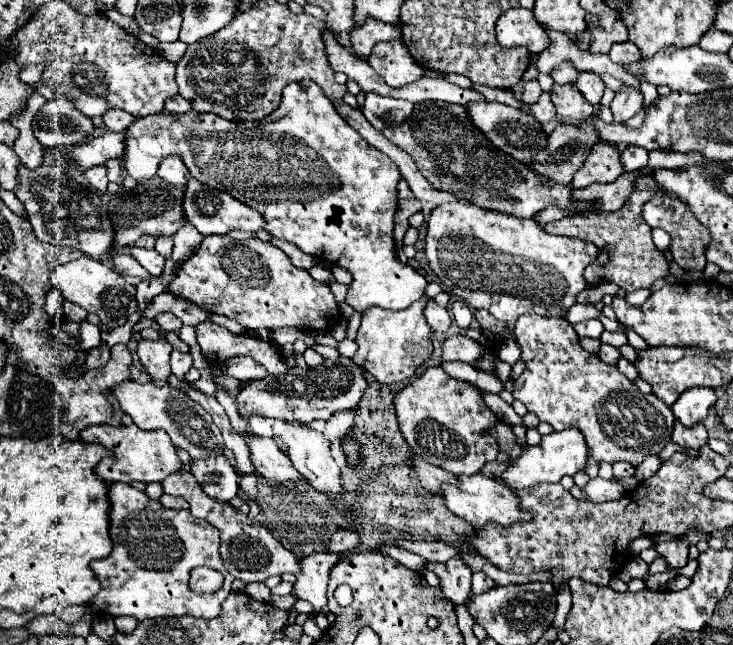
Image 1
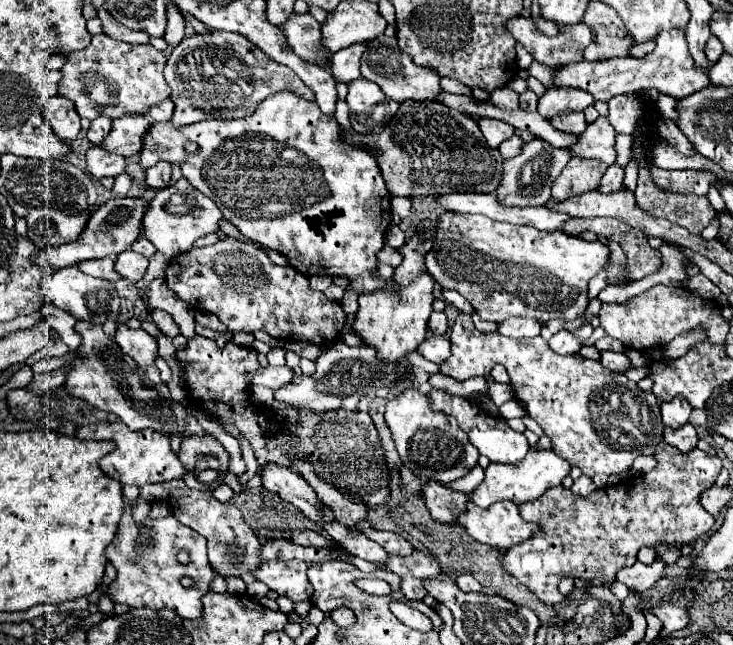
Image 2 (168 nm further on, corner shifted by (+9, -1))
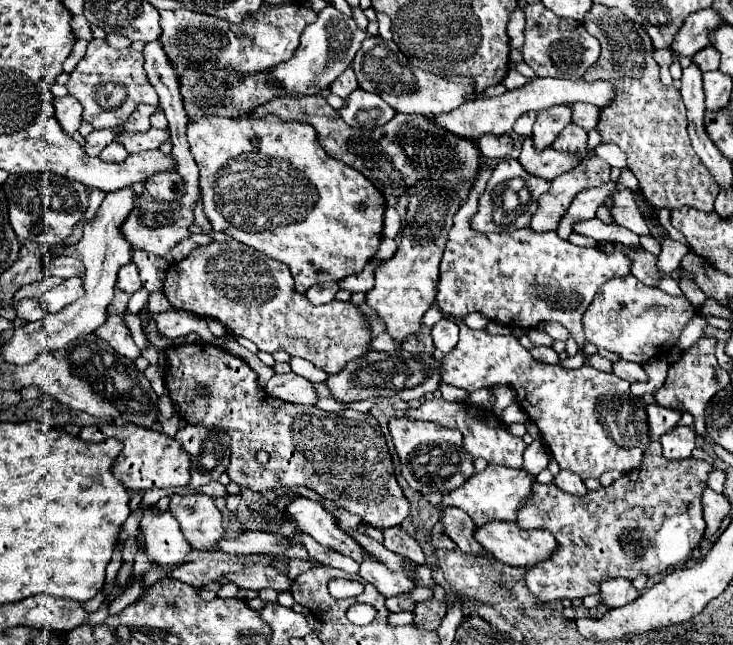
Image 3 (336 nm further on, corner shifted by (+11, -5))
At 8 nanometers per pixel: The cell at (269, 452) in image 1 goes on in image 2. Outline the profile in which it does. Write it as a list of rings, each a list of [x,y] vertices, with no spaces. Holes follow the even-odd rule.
[[[267,463],[267,467],[261,467],[259,473],[265,489],[281,495],[281,499],[299,507],[311,521],[315,523],[321,521],[321,517],[317,515],[319,499],[311,485],[299,473],[277,463]]]

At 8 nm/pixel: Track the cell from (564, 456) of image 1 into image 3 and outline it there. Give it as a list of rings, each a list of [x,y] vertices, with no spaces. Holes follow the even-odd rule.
[[[487,465],[481,473],[473,473],[469,481],[465,481],[459,489],[445,493],[443,501],[439,503],[439,509],[445,507],[459,507],[463,509],[477,527],[483,527],[491,521],[515,521],[517,509],[531,497],[531,485],[535,477],[529,473],[513,471],[501,465]]]

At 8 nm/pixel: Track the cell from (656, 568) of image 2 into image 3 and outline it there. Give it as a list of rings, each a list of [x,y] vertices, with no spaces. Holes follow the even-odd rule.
[[[607,579],[605,583],[601,583],[599,587],[599,597],[601,597],[601,605],[607,607],[621,607],[631,603],[635,597],[639,595],[637,589],[633,589],[631,581],[627,579]]]

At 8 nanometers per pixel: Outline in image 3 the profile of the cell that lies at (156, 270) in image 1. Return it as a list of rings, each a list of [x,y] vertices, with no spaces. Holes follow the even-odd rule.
[[[129,263],[125,265],[121,271],[119,271],[119,279],[117,279],[117,287],[125,293],[135,293],[137,289],[141,289],[141,279],[139,279],[139,271],[135,267],[135,263]]]

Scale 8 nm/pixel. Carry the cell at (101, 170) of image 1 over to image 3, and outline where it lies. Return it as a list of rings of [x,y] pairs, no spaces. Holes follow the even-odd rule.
[[[113,141],[113,143],[109,143],[103,151],[101,151],[101,159],[103,161],[109,161],[109,163],[121,163],[121,161],[125,161],[127,159],[127,151],[125,151],[125,147],[121,145],[121,143],[117,143],[117,141]]]

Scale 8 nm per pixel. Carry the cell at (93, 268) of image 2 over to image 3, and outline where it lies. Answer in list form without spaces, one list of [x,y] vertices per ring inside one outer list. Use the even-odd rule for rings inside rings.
[[[51,255],[43,259],[45,267],[43,271],[47,275],[55,275],[55,277],[81,277],[83,269],[81,269],[81,261],[73,259],[73,257],[59,257],[59,255]]]

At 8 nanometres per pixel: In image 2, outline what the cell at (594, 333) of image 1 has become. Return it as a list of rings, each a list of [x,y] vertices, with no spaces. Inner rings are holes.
[[[563,329],[559,333],[555,333],[551,339],[549,339],[549,347],[555,351],[555,353],[561,353],[561,355],[573,355],[581,349],[583,341],[579,337],[575,337],[571,331]]]

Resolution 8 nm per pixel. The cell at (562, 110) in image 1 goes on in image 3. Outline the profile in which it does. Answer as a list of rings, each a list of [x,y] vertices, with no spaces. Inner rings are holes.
[[[569,123],[561,131],[561,135],[553,141],[551,147],[561,153],[571,153],[581,163],[587,157],[587,133],[581,127],[575,127],[573,123]]]

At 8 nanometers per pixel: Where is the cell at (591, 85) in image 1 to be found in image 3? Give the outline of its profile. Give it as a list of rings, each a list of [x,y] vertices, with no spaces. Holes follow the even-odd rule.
[[[557,105],[557,107],[549,107],[545,111],[539,111],[537,121],[533,125],[533,133],[531,133],[533,147],[537,151],[543,151],[543,149],[551,147],[555,137],[569,123],[571,123],[571,111],[569,111],[567,105]]]

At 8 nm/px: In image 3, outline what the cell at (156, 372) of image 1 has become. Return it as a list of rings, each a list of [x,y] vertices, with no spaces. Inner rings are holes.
[[[109,313],[109,315],[107,315],[105,323],[103,323],[99,329],[95,329],[95,335],[97,335],[99,339],[107,341],[119,355],[123,355],[123,357],[127,357],[127,359],[131,359],[131,361],[141,355],[139,347],[137,347],[137,345],[133,343],[133,339],[131,339],[131,333],[129,333],[123,317],[119,317],[119,315],[115,315],[115,313]]]

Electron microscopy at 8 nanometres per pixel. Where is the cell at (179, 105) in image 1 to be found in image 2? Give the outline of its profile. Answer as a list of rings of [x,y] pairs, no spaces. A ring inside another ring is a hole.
[[[165,99],[163,103],[151,107],[151,111],[149,111],[149,117],[153,121],[169,121],[171,115],[173,115],[173,103],[171,103],[171,99]]]

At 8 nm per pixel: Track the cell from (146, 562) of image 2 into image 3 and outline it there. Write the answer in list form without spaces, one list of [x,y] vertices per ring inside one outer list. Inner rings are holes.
[[[143,511],[141,531],[145,535],[147,555],[155,559],[157,565],[175,567],[191,553],[191,547],[171,511]]]

